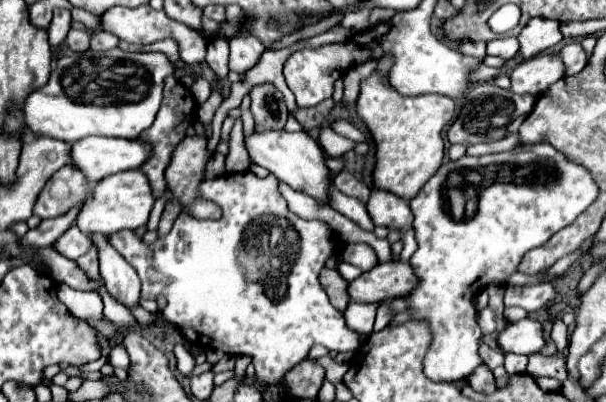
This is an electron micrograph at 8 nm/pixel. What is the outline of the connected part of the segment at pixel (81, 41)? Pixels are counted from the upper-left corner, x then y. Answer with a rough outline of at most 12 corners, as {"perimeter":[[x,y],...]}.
{"perimeter":[[71,29],[67,47],[75,53],[87,51],[91,35]]}

